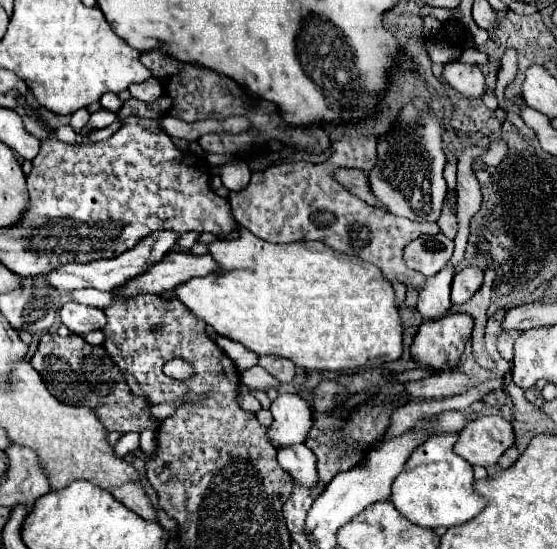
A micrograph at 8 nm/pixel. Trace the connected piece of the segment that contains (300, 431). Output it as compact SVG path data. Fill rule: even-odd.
M279 394L271 402L273 424L269 426L269 438L275 448L305 442L311 428L311 410L297 394Z

